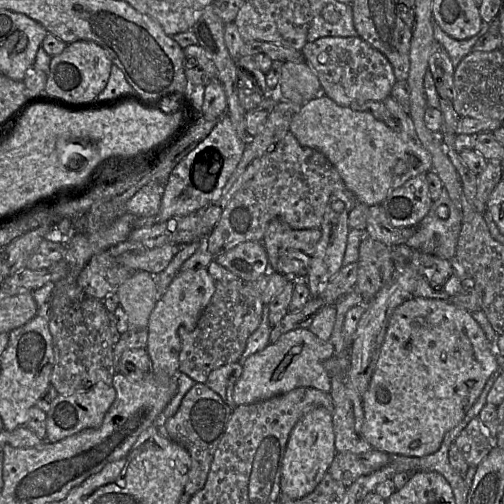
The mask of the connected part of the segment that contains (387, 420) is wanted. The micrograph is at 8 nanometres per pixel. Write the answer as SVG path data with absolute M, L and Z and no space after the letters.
M421 297L409 298L393 312L390 318L369 387L362 396L362 406L364 410L362 436L374 450L385 452L388 455L422 457L435 453L439 450L445 434L464 419L466 413L477 401L487 380L494 373L499 372L502 367L502 362L496 353L495 345L487 339L484 331L470 312L445 300Z

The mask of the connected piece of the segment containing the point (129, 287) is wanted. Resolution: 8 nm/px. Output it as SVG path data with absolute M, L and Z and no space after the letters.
M137 271L117 291L120 307L127 315L130 328L147 328L150 315L161 298L156 278L146 271Z

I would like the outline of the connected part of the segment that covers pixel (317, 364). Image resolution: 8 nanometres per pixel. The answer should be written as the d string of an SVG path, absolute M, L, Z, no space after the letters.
M309 329L291 330L263 350L249 356L233 389L236 406L252 404L286 394L296 388L310 387L323 392L331 391L331 378L324 362L334 354L334 346L322 341Z

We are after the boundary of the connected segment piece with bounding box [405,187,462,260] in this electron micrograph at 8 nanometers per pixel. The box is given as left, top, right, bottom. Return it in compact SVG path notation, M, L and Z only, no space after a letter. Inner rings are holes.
M443 187L440 197L432 202L428 214L415 226L414 235L405 243L408 247L419 250L426 254L432 254L439 258L451 260L455 256L458 237L462 225L462 211L451 201L445 187ZM440 206L447 206L449 214L446 219L441 219L436 215L436 210Z

